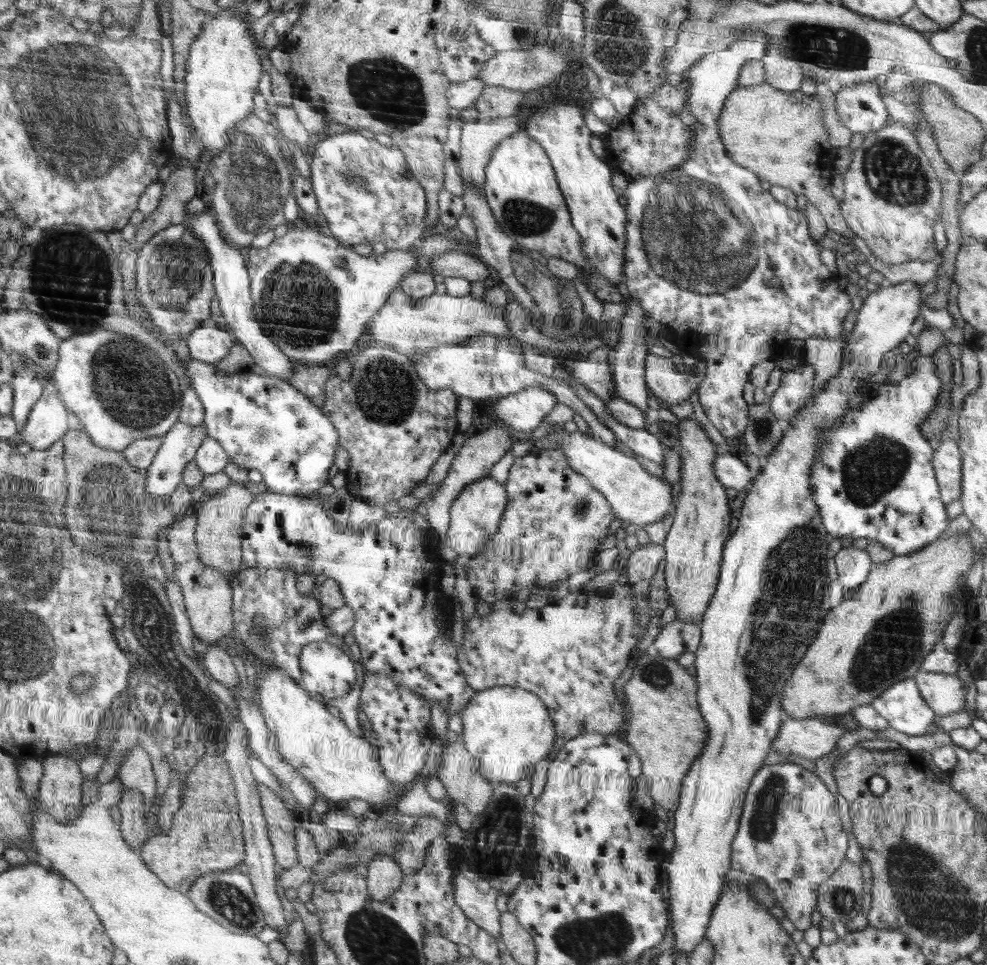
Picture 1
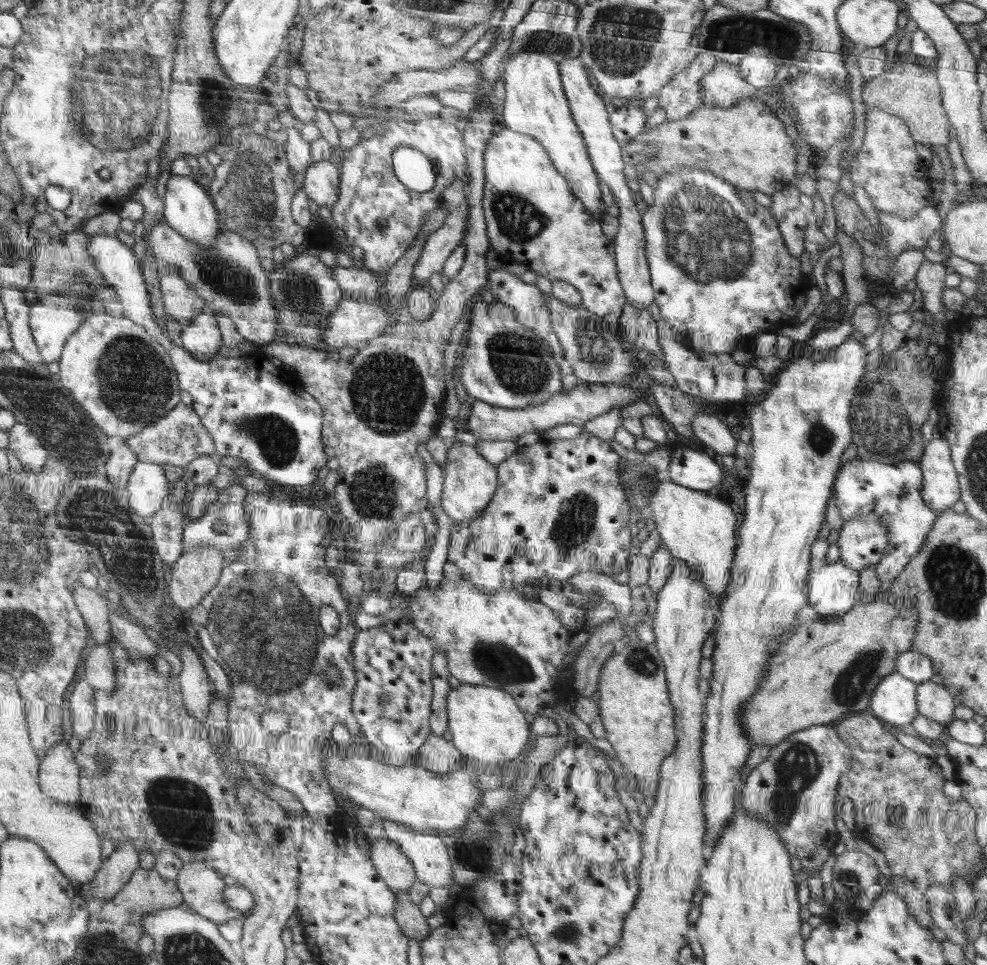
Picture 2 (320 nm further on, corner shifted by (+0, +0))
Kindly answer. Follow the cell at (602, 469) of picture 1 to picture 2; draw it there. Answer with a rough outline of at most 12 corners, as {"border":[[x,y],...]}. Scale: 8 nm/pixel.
{"border":[[662,475],[648,497],[661,543],[701,572],[715,621],[729,586],[736,516]]}

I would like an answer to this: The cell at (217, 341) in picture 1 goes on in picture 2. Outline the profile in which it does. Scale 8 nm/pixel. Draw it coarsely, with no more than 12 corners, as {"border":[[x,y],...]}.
{"border":[[198,315],[181,332],[192,354],[214,354],[222,339],[214,316]]}

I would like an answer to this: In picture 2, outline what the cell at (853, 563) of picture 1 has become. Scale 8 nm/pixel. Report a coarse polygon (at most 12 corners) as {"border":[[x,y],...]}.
{"border":[[841,561],[809,574],[807,604],[820,619],[861,598],[859,571]]}

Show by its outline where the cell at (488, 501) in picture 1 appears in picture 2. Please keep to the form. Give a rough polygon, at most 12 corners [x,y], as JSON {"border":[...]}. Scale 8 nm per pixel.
{"border":[[447,441],[441,506],[456,524],[496,494],[496,466]]}

